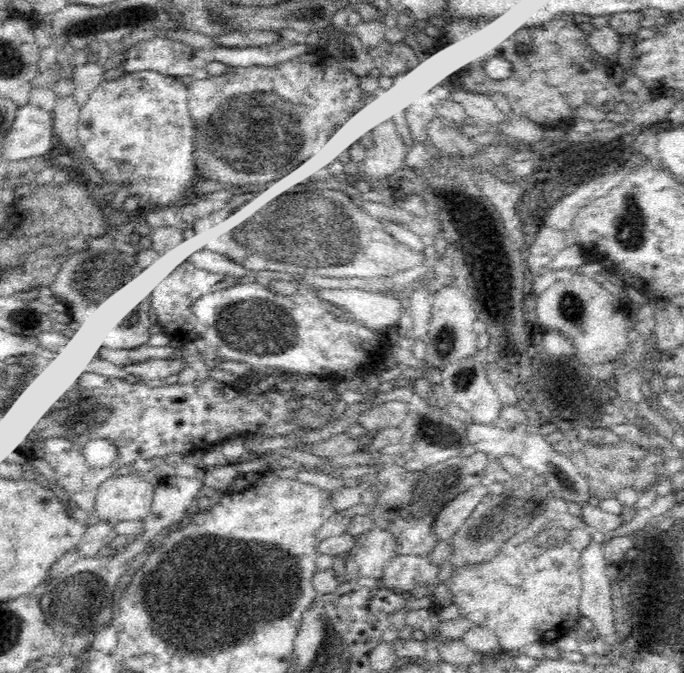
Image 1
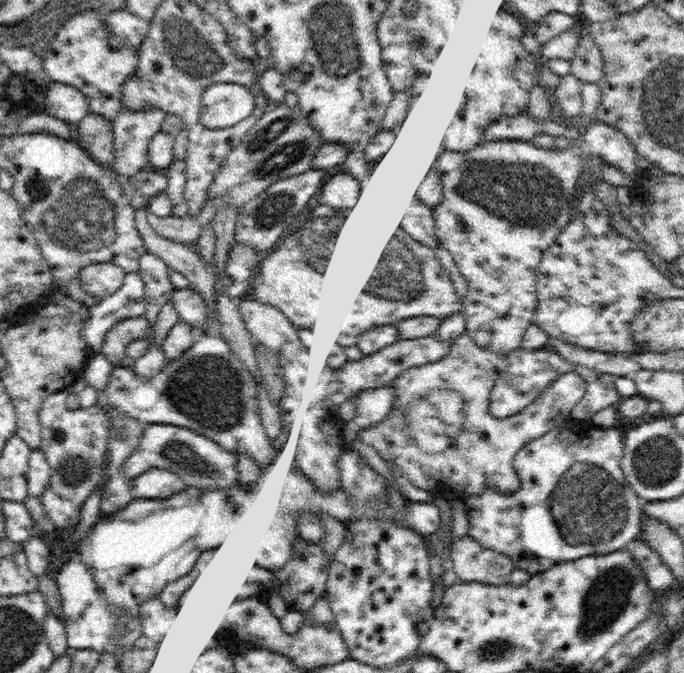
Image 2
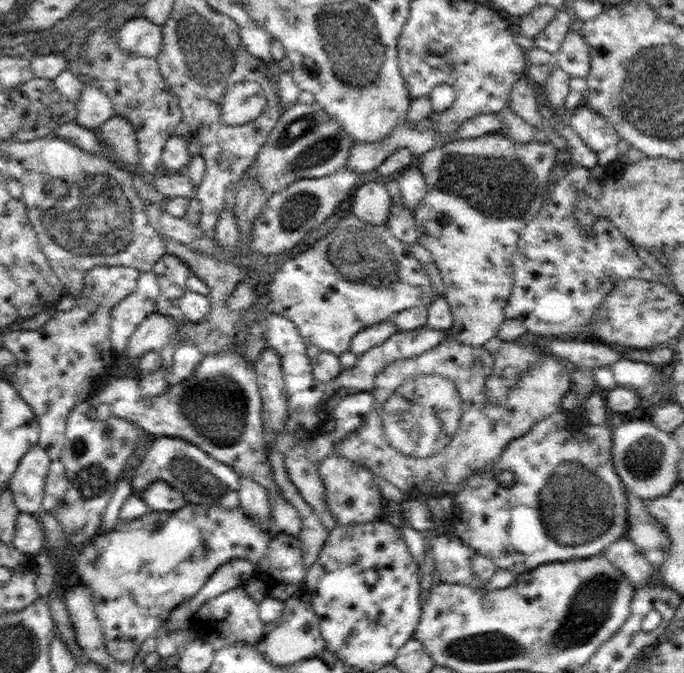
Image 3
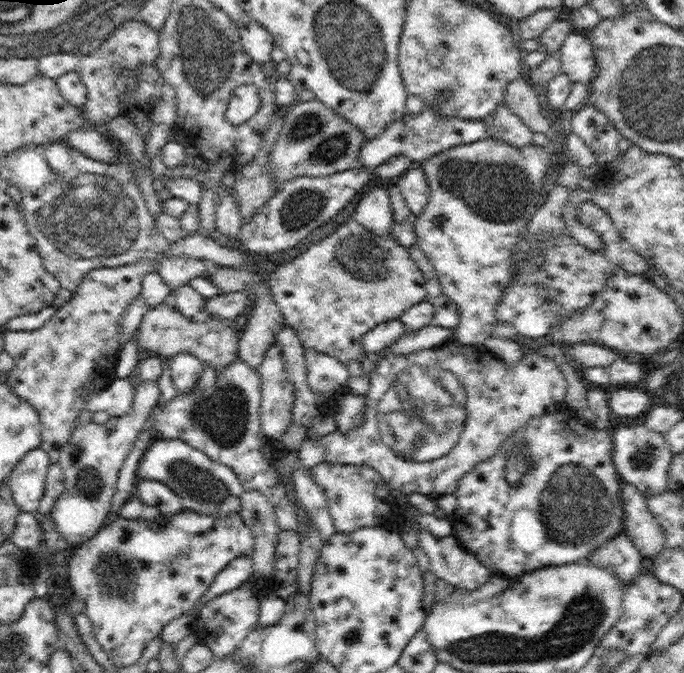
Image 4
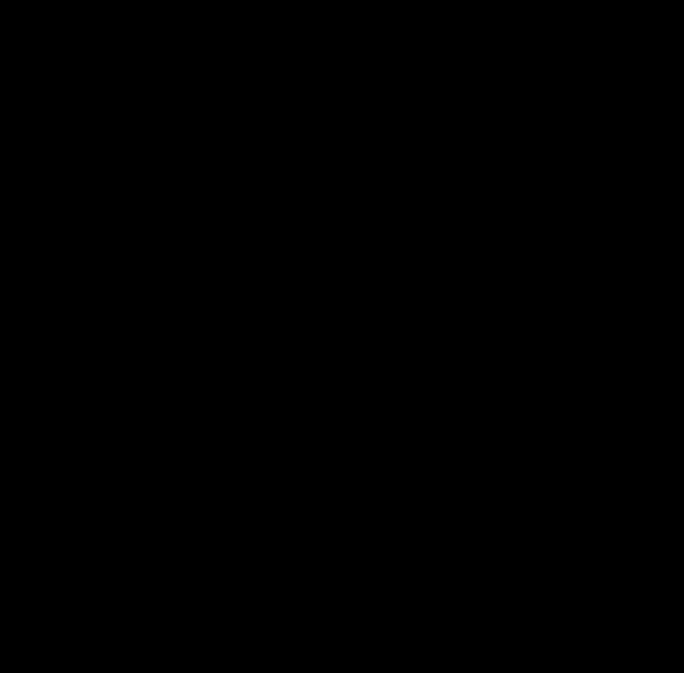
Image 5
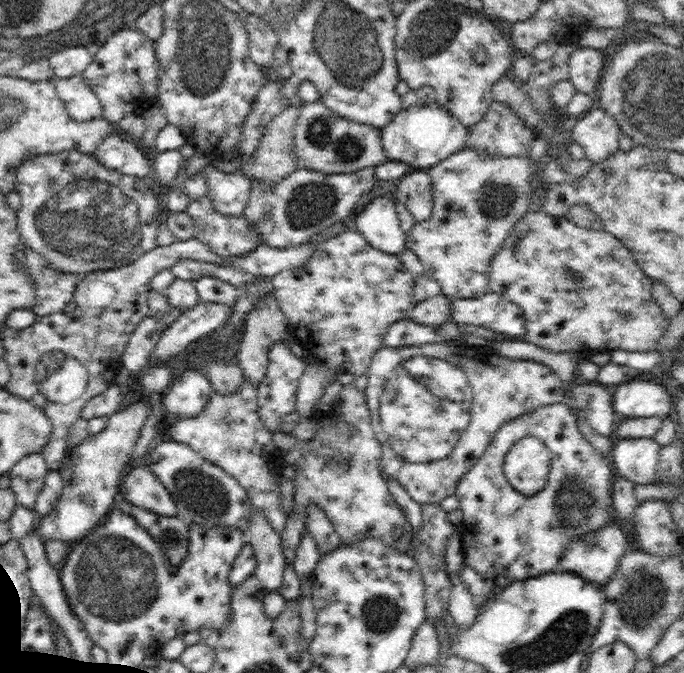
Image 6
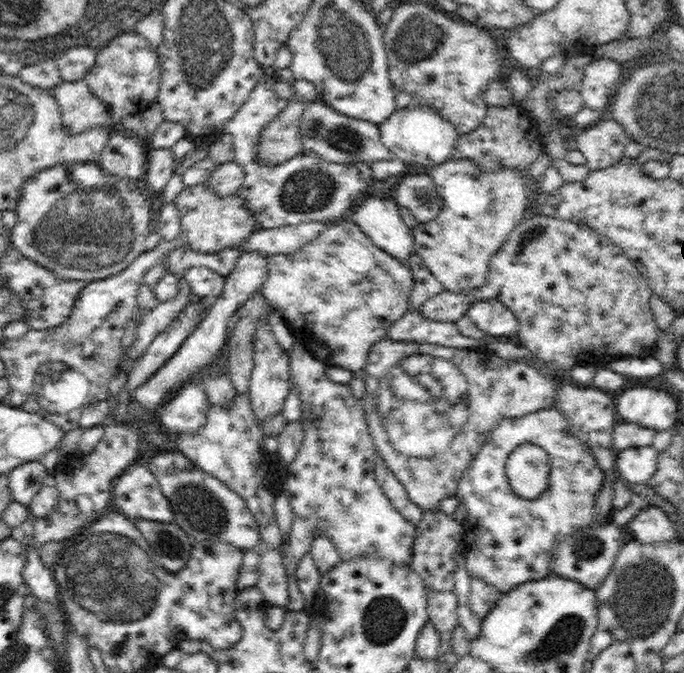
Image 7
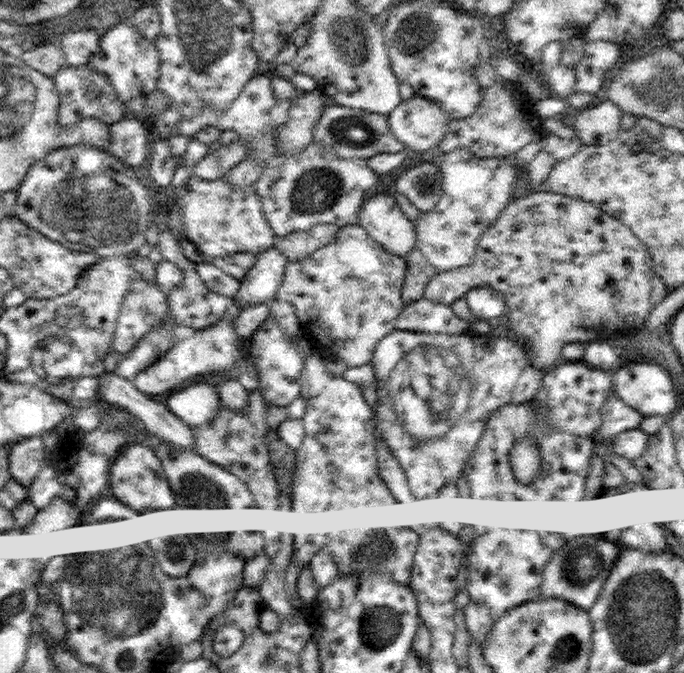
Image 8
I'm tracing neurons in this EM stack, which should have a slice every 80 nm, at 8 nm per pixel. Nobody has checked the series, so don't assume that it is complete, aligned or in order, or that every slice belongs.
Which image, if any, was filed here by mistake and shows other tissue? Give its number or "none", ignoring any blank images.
1

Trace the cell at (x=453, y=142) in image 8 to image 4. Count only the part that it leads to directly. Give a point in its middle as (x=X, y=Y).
(x=503, y=124)

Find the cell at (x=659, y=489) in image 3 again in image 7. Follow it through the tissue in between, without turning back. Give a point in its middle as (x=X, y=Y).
(x=636, y=464)

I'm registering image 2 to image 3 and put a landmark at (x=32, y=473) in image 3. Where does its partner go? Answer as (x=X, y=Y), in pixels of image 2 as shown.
(x=12, y=462)

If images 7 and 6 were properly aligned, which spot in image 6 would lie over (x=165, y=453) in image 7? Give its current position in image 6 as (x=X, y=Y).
(x=169, y=446)

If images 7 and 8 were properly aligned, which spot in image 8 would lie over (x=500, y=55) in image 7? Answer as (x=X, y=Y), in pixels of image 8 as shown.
(x=500, y=39)

